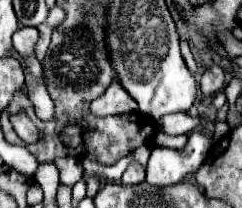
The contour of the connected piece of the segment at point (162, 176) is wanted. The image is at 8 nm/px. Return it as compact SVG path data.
M192 132L188 136L188 142L184 148L174 150L174 148L164 148L164 146L154 146L152 154L148 158L148 166L146 166L146 180L158 186L170 186L176 182L182 182L182 178L190 172L196 172L202 162L208 156L208 150L212 148L212 136L204 134L204 132Z

